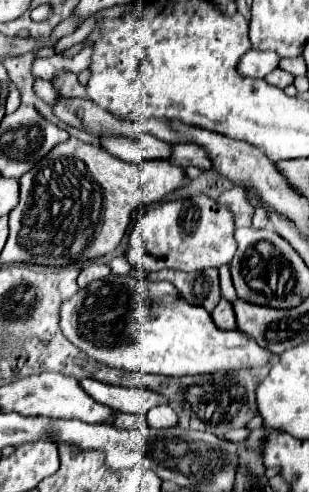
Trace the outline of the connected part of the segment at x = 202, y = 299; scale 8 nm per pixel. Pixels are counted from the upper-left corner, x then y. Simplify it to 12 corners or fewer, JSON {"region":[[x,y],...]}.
{"region":[[163,269],[171,281],[189,303],[211,311],[221,299],[217,269]]}

